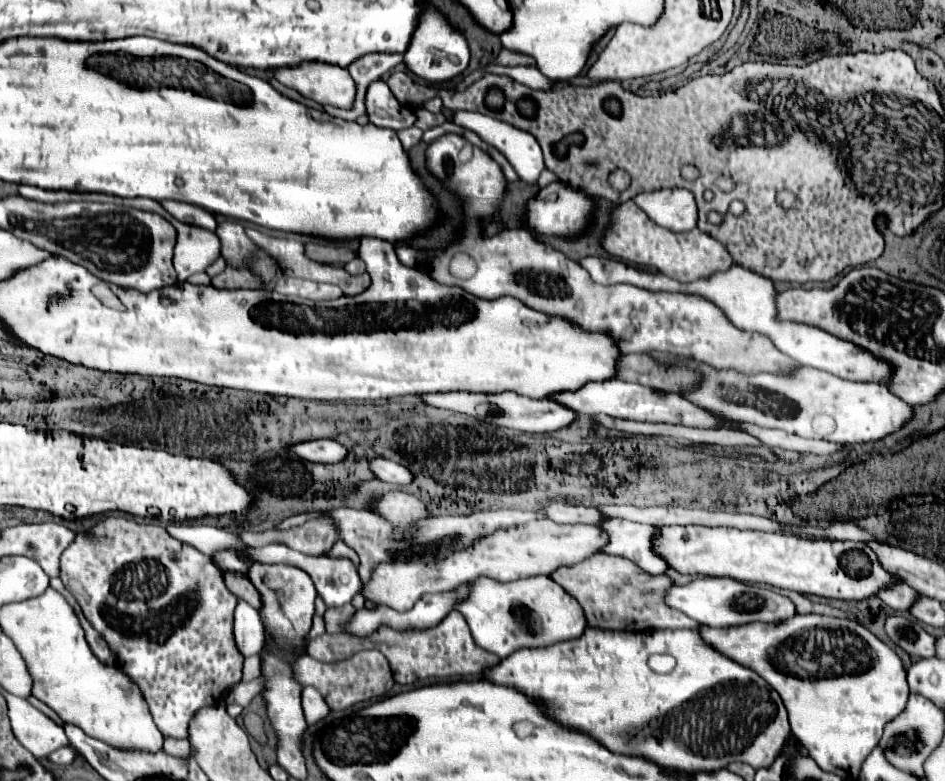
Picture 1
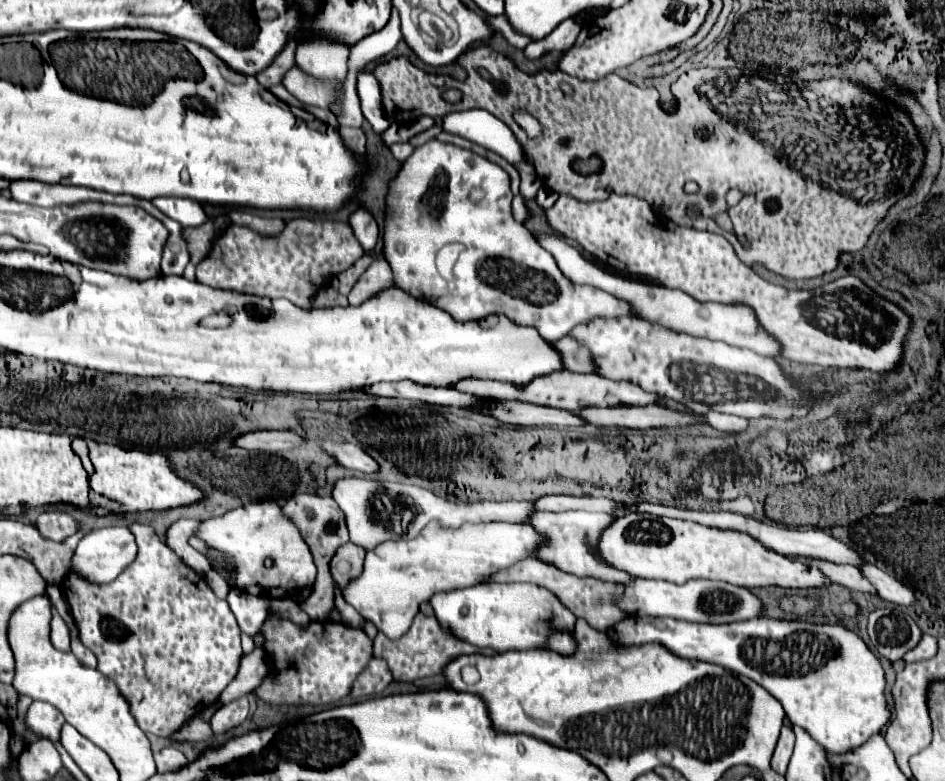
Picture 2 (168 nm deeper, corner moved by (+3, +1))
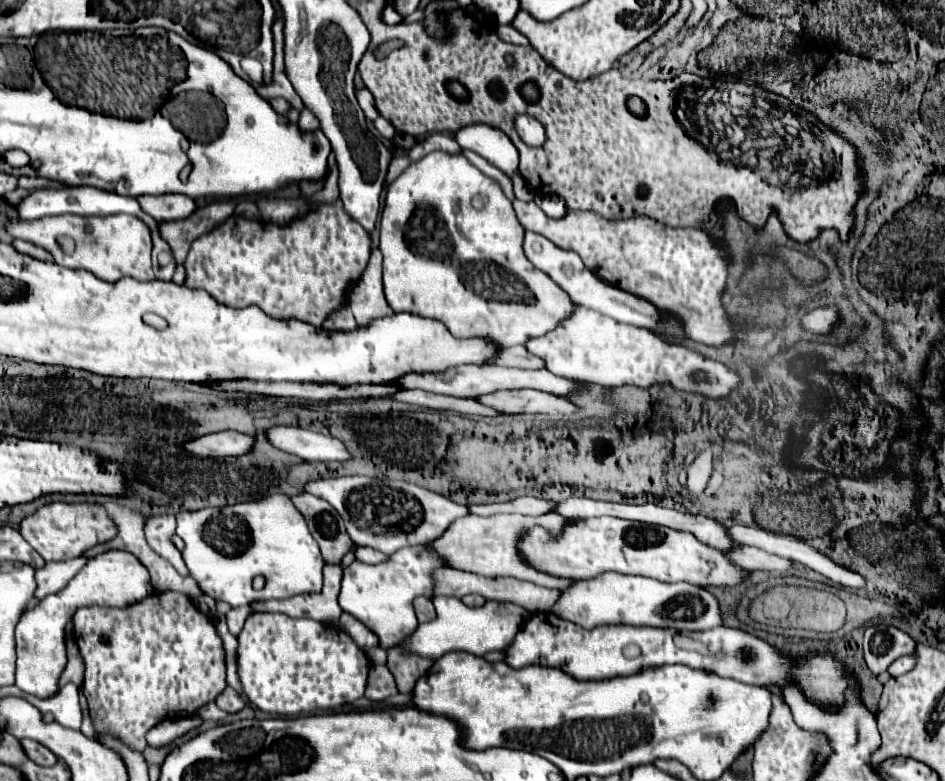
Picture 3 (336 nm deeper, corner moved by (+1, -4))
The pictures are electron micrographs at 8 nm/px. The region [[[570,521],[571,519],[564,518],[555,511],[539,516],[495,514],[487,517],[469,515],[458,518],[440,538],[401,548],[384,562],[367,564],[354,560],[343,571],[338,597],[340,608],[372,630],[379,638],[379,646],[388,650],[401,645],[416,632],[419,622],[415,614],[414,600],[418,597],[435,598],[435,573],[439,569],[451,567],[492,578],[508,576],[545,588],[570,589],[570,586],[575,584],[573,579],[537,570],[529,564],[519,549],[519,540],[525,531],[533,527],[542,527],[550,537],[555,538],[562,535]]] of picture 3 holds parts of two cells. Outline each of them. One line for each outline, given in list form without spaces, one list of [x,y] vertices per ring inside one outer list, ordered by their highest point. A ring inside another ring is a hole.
[[[555,511],[541,514],[539,516],[526,516],[523,514],[495,514],[493,516],[482,517],[479,515],[469,515],[465,518],[458,518],[440,535],[440,538],[433,539],[431,546],[439,551],[441,556],[447,558],[447,567],[458,570],[474,572],[483,576],[497,577],[508,576],[517,580],[533,582],[545,588],[566,590],[575,584],[570,578],[553,576],[541,570],[537,570],[530,565],[526,557],[521,554],[519,544],[521,536],[525,531],[533,527],[542,527],[550,537],[559,537],[566,529],[571,519],[564,518]]]
[[[431,541],[407,546],[397,550],[394,554],[387,557],[384,562],[376,564],[367,564],[354,560],[345,571],[341,580],[341,590],[338,597],[340,608],[354,618],[360,620],[368,629],[372,630],[379,638],[379,646],[388,650],[401,643],[416,632],[419,622],[415,614],[414,600],[418,597],[426,599],[435,598],[435,573],[439,569],[447,567],[447,558],[441,556],[439,551],[434,550]]]

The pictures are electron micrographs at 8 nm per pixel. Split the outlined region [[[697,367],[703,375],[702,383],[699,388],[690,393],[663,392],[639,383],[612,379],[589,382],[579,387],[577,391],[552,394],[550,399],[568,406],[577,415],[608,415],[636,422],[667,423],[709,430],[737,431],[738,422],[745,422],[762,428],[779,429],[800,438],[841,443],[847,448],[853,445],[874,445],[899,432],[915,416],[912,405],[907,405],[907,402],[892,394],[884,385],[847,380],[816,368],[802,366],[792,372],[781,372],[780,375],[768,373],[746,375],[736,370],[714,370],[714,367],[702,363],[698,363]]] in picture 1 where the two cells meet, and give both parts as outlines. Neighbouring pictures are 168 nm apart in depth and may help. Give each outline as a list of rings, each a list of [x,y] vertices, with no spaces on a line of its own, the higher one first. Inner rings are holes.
[[[698,363],[697,367],[703,375],[702,383],[694,391],[683,394],[688,401],[720,417],[762,428],[779,429],[800,438],[828,440],[844,444],[847,448],[853,445],[874,445],[899,432],[915,416],[912,405],[907,405],[884,385],[847,380],[816,368],[802,366],[792,372],[781,372],[780,375],[746,375],[736,370],[714,370],[714,367],[702,363]]]
[[[619,379],[589,382],[585,386],[579,387],[577,391],[562,391],[559,394],[552,394],[550,399],[563,406],[568,406],[577,415],[608,415],[636,422],[667,423],[709,430],[737,431],[738,429],[738,421],[710,413],[703,409],[703,406],[698,406],[688,401],[683,394],[663,392],[662,390],[642,386],[639,383]]]

